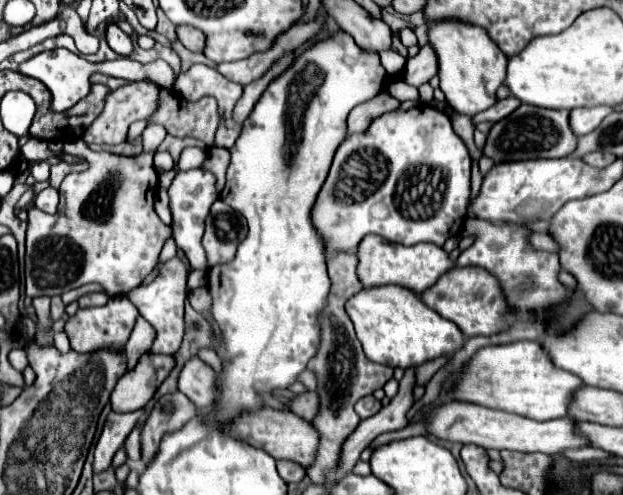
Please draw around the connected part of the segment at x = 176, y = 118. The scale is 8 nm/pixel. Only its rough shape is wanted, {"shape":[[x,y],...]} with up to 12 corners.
{"shape":[[159,88],[157,110],[133,122],[127,140],[149,124],[175,138],[213,146],[219,128],[217,100],[197,102]]}

